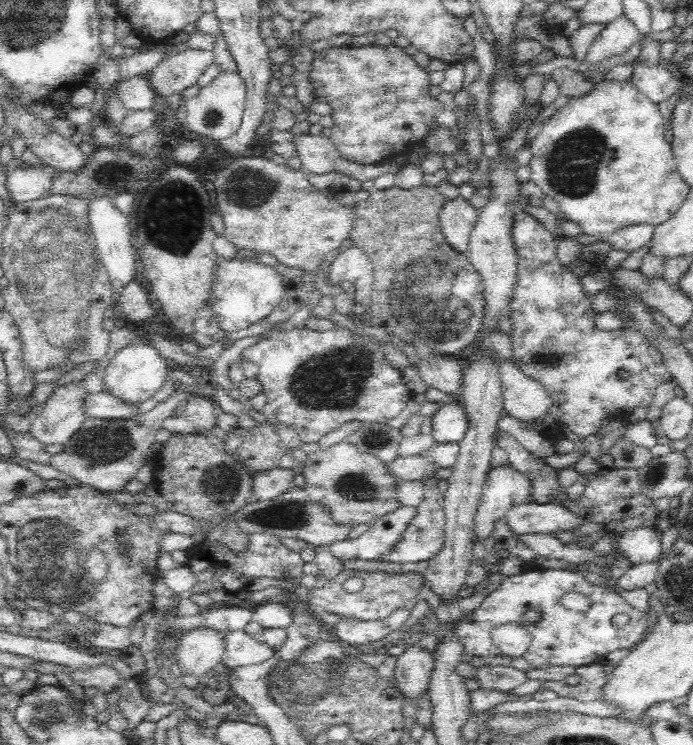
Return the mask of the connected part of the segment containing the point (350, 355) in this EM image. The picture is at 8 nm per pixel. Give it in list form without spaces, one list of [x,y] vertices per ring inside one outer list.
[[[356,246],[335,254],[338,258],[331,257],[329,260],[332,266],[354,266],[351,272],[348,270],[344,272],[347,280],[353,285],[352,307],[346,316],[354,322],[354,326],[336,324],[334,328],[328,328],[328,330],[311,331],[306,326],[302,328],[287,325],[288,330],[282,328],[279,332],[271,333],[269,337],[243,350],[241,354],[244,360],[258,366],[256,378],[267,395],[266,405],[261,410],[266,421],[274,427],[294,430],[303,443],[318,442],[340,423],[348,422],[348,420],[387,423],[405,409],[406,402],[414,395],[404,385],[402,372],[390,365],[388,358],[384,355],[384,346],[380,345],[379,340],[358,332],[358,326],[367,324],[366,314],[370,310],[373,271],[368,257]]]

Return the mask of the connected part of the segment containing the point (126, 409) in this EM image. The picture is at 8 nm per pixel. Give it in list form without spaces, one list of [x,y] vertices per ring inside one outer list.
[[[103,389],[101,392],[91,394],[86,402],[88,418],[137,418],[140,415],[138,403],[132,403],[118,397],[114,393]]]

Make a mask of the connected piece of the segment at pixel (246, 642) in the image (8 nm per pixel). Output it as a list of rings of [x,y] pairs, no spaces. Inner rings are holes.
[[[237,631],[227,634],[226,653],[223,657],[223,664],[234,670],[261,664],[275,656],[276,650],[265,642],[254,640],[252,635],[244,631]]]

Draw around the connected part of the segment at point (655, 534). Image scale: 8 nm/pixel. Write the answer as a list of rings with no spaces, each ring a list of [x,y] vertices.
[[[640,525],[620,533],[618,548],[632,565],[650,562],[661,552],[662,535],[655,527]]]

